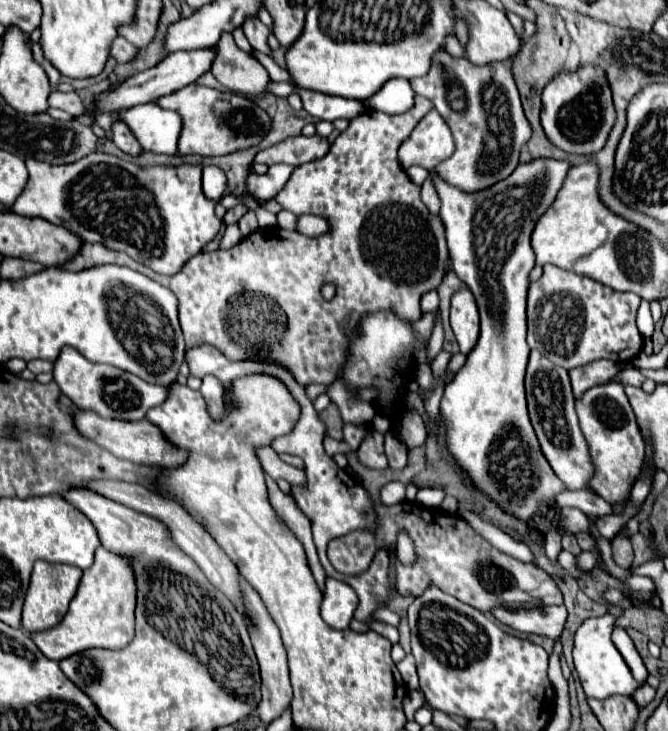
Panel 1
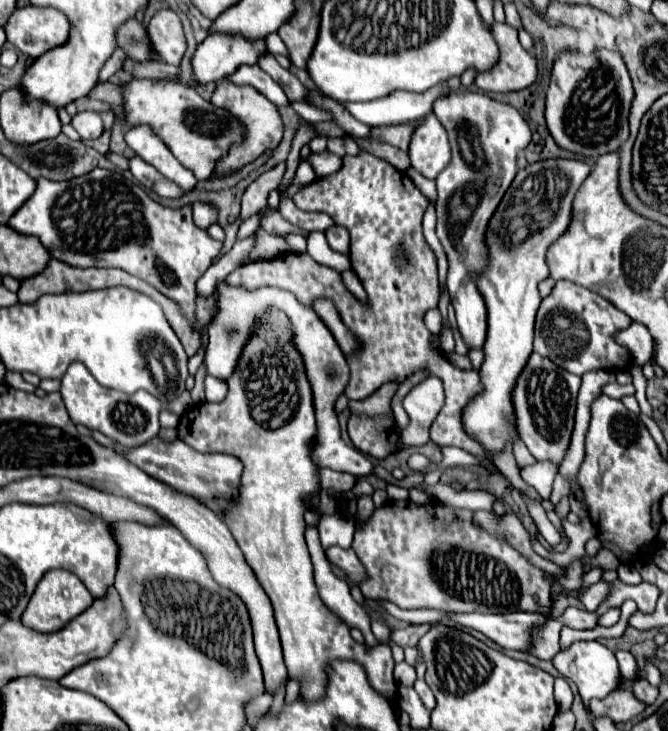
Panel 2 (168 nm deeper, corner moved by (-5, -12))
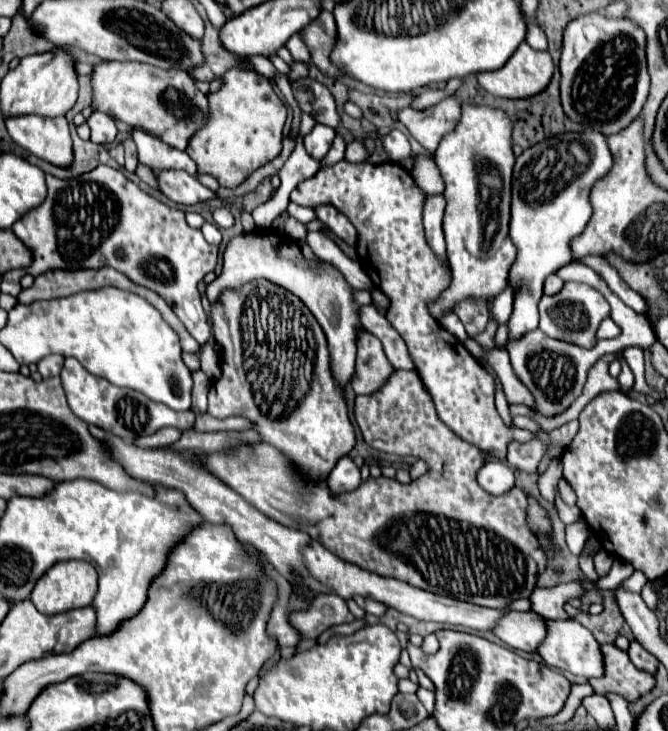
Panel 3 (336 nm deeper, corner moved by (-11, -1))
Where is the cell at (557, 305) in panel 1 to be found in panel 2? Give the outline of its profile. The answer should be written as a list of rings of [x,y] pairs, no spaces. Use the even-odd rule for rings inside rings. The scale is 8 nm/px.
[[[561,280],[539,306],[535,322],[535,352],[579,376],[599,368],[625,370],[629,366],[629,352],[615,344],[611,336],[627,326],[631,326],[629,316],[617,310],[611,302],[587,288]]]

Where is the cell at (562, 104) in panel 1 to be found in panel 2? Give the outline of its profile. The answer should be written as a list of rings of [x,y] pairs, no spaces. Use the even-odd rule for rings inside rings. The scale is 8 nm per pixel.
[[[595,50],[591,54],[561,52],[553,62],[547,90],[547,128],[557,146],[581,156],[599,156],[617,150],[629,138],[629,110],[633,84],[619,52]]]

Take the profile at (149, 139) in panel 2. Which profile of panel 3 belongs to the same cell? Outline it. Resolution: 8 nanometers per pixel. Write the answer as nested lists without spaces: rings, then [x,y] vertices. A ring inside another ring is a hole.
[[[135,129],[131,135],[139,149],[139,161],[149,165],[155,173],[159,169],[183,169],[191,175],[197,175],[197,165],[187,153],[171,149],[171,145],[159,141],[159,137],[141,129]]]

